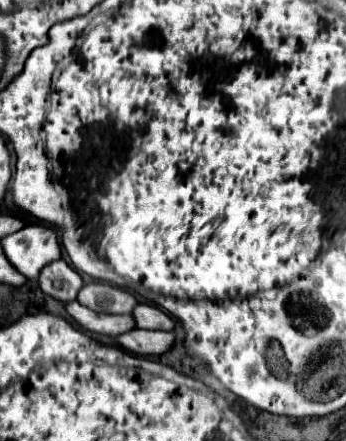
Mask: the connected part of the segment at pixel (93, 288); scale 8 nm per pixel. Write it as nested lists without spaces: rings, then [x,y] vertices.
[[[87,283],[79,291],[77,301],[97,313],[133,313],[139,305],[133,293],[109,283]]]

